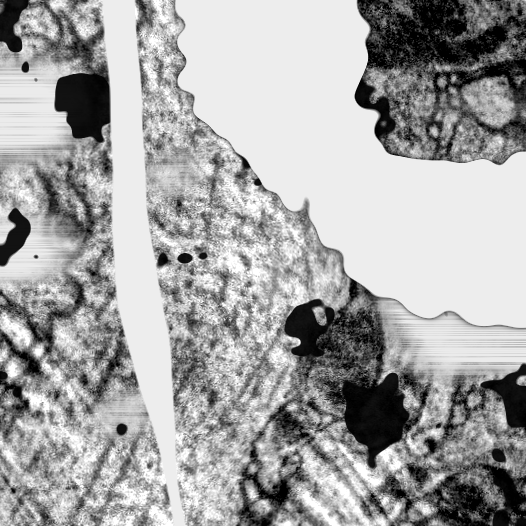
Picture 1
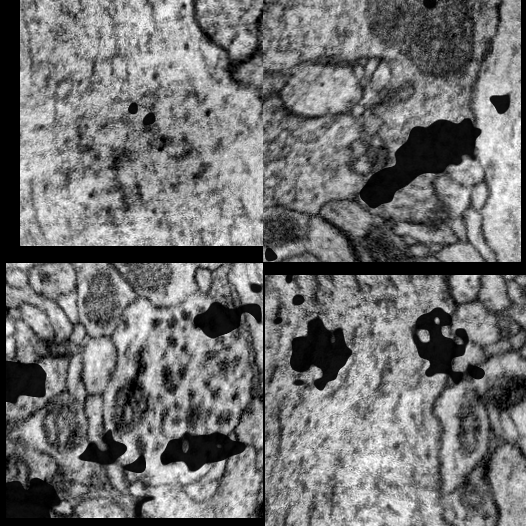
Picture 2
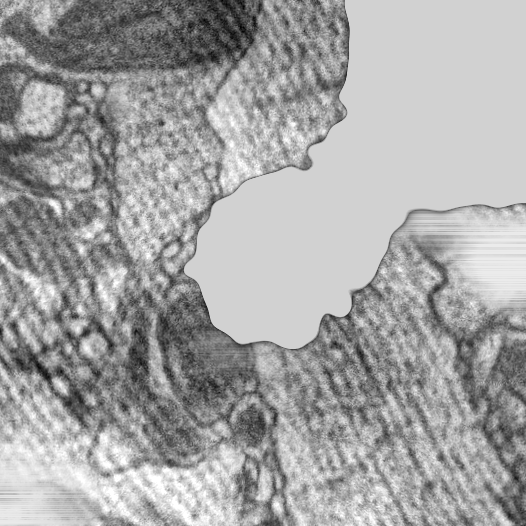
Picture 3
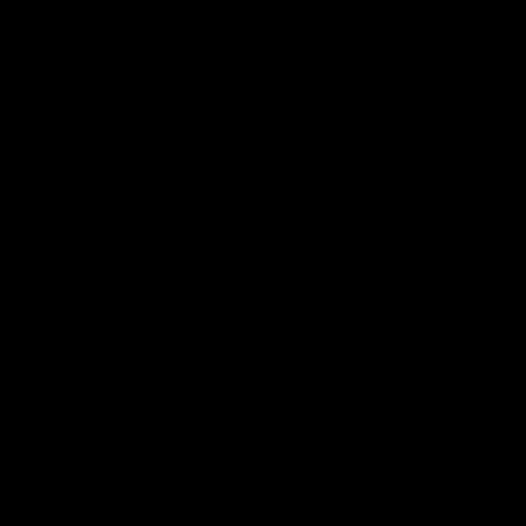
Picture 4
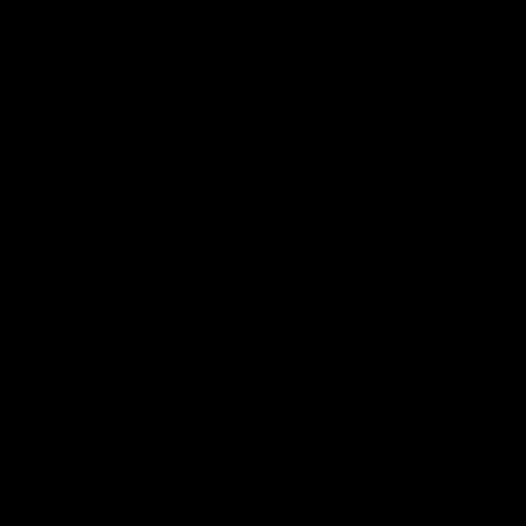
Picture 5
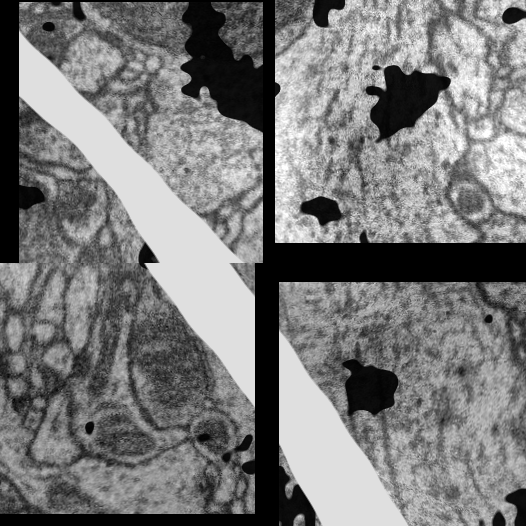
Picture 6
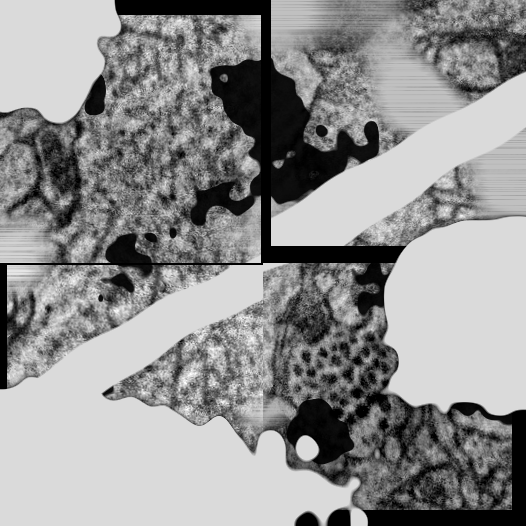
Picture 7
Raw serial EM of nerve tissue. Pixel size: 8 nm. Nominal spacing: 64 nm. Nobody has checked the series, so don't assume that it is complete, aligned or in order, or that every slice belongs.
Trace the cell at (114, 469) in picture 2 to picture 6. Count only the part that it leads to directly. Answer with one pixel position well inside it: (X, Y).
(33, 418)

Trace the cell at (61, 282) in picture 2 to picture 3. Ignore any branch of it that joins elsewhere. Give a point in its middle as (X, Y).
(85, 306)

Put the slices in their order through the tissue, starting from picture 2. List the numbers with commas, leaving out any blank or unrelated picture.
2, 7, 1, 6, 3

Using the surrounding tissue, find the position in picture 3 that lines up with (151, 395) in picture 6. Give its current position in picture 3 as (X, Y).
(190, 380)

